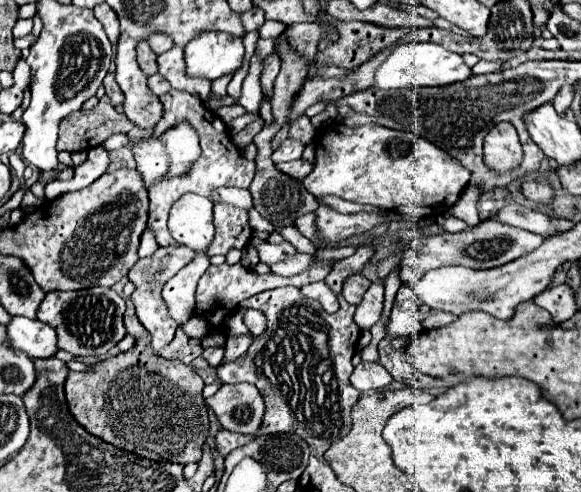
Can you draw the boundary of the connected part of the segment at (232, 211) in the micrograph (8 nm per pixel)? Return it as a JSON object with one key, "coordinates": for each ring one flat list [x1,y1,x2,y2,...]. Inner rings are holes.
{"coordinates":[[225,202,214,203,213,224,215,226,215,238,205,250,209,256,227,254,231,248,243,250,253,236,247,210,229,206]]}

